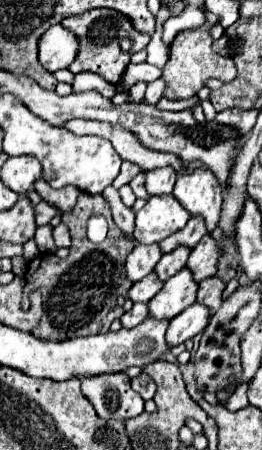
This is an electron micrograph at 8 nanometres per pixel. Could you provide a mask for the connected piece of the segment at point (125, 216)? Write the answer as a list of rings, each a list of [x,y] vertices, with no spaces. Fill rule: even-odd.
[[[110,185],[108,189],[104,189],[102,197],[108,201],[114,222],[124,233],[128,233],[128,237],[132,237],[132,229],[134,229],[134,213],[132,209],[128,209],[120,199],[118,191],[114,191],[114,187]]]

